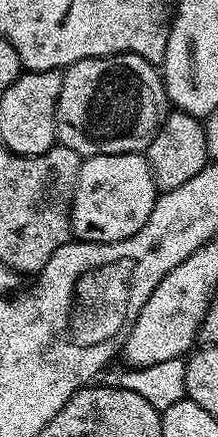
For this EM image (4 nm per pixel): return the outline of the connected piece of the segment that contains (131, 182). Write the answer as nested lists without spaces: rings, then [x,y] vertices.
[[[117,153],[85,158],[76,179],[70,208],[70,232],[77,240],[112,243],[128,239],[148,223],[158,197],[152,171],[142,153]]]

